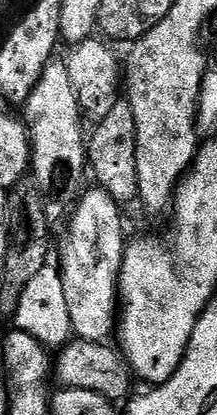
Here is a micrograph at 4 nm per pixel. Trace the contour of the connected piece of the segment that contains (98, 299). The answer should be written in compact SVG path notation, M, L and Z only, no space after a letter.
M99 189L85 190L81 194L70 218L67 220L68 232L64 240L59 240L60 257L58 264L62 279L63 292L66 295L66 304L69 306L72 335L78 339L102 343L113 338L114 328L118 323L118 292L120 289L120 270L124 260L124 219L120 216L121 204Z

